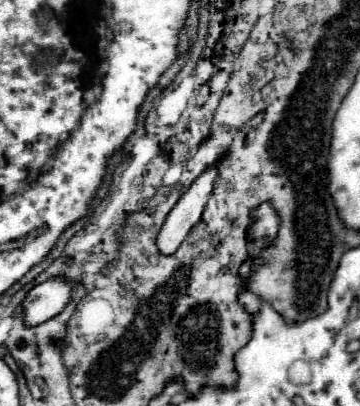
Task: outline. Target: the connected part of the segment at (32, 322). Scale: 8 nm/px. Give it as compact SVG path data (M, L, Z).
M49 279L45 283L35 285L21 309L25 315L25 325L29 327L37 327L49 319L53 319L55 315L59 315L63 311L63 307L69 303L71 299L71 283L65 283L63 279Z

